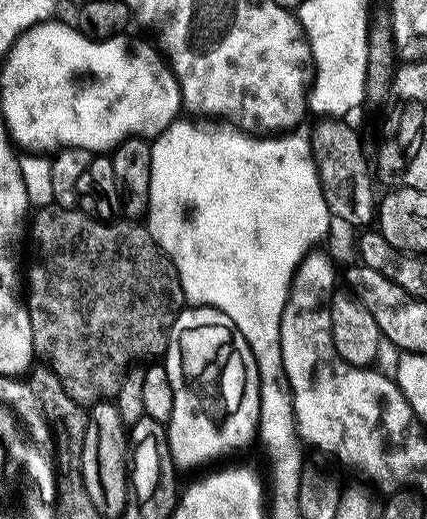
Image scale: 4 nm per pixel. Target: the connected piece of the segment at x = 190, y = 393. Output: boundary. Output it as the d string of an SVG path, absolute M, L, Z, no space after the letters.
M186 305L178 312L169 329L169 345L163 355L165 378L173 393L173 403L169 406L169 430L167 426L167 445L174 463L178 467L197 466L208 458L217 458L228 450L236 448L240 442L254 437L259 426L259 372L255 356L243 340L243 332L223 312L213 306Z

